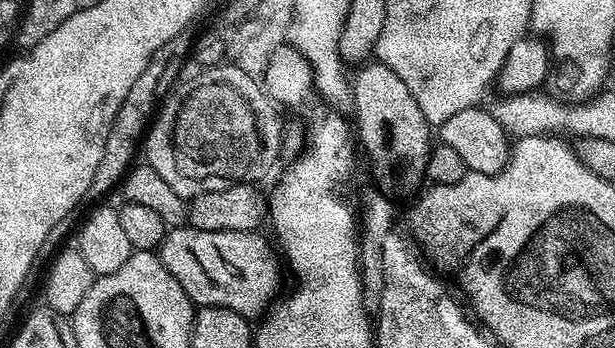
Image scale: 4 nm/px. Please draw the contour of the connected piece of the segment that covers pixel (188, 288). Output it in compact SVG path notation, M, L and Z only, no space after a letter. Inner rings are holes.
M181 225L165 234L158 254L193 304L200 307L225 307L245 317L260 317L277 298L280 275L276 272L272 251L260 233L203 231L191 225Z

